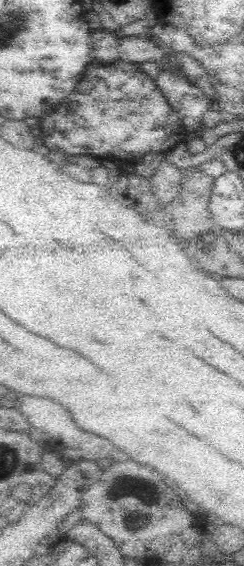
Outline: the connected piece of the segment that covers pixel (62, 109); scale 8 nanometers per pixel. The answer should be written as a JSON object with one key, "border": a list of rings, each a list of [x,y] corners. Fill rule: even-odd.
{"border":[[[119,60],[114,64],[90,63],[80,79],[76,91],[64,100],[53,114],[43,115],[41,131],[43,143],[49,151],[63,151],[66,155],[87,155],[89,160],[113,156],[124,168],[130,168],[147,151],[169,151],[188,134],[179,117],[171,110],[167,99],[158,89],[156,80],[147,78],[134,63]]]}

